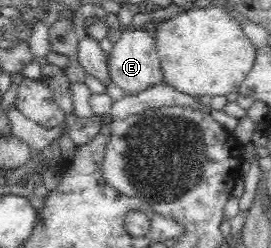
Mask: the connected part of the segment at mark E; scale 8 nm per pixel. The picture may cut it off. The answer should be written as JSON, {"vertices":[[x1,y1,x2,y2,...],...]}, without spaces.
{"vertices":[[126,24,120,28,119,39,113,44,112,56,109,60,109,75,125,94,140,92,154,85,160,85,164,73,161,69,160,54,156,45,156,38,146,29]]}

